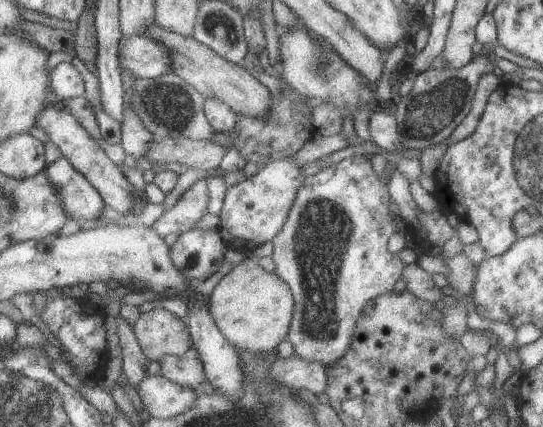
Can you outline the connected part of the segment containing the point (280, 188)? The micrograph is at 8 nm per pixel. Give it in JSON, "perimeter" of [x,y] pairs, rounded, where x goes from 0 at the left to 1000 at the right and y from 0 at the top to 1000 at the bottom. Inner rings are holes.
{"perimeter":[[[519,370],[481,391],[473,407],[451,426],[420,438],[403,527],[416,576],[457,593],[481,571],[501,564],[506,548],[521,534],[532,487],[540,482],[547,445],[554,440],[562,417],[543,375]]]}

